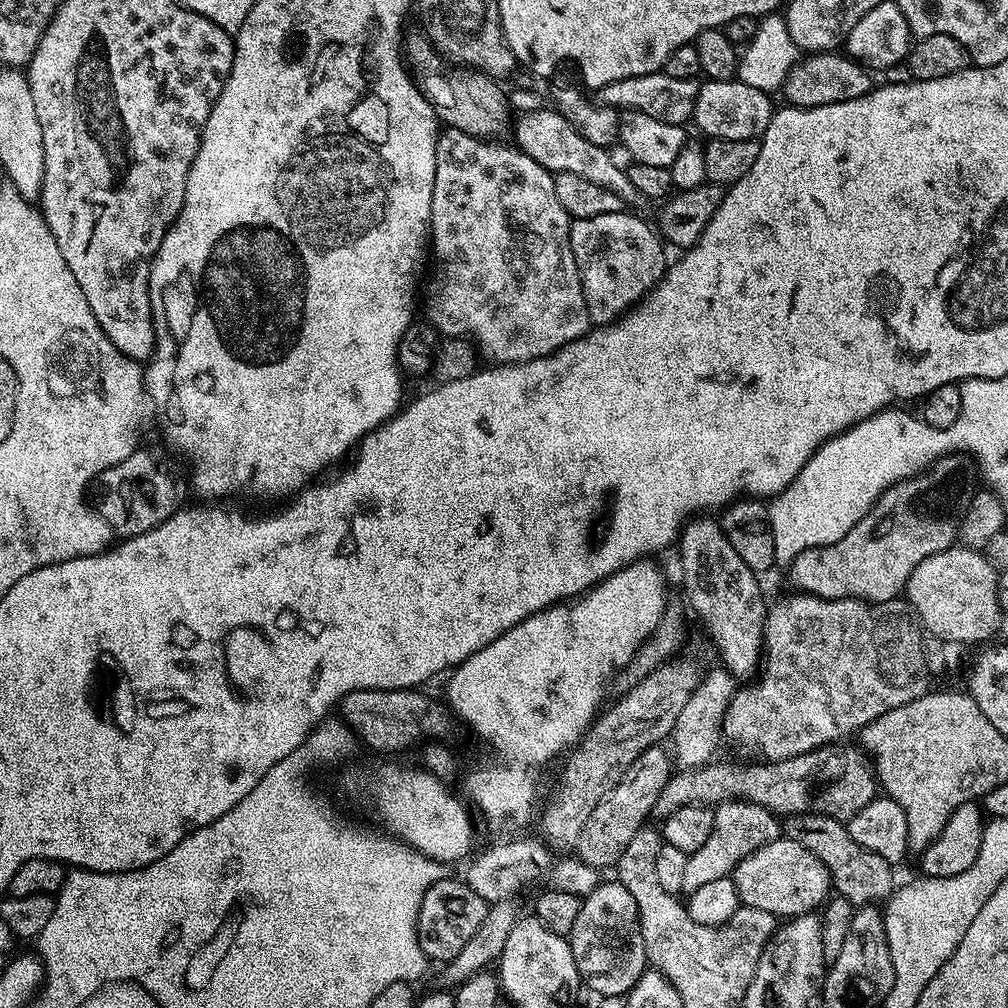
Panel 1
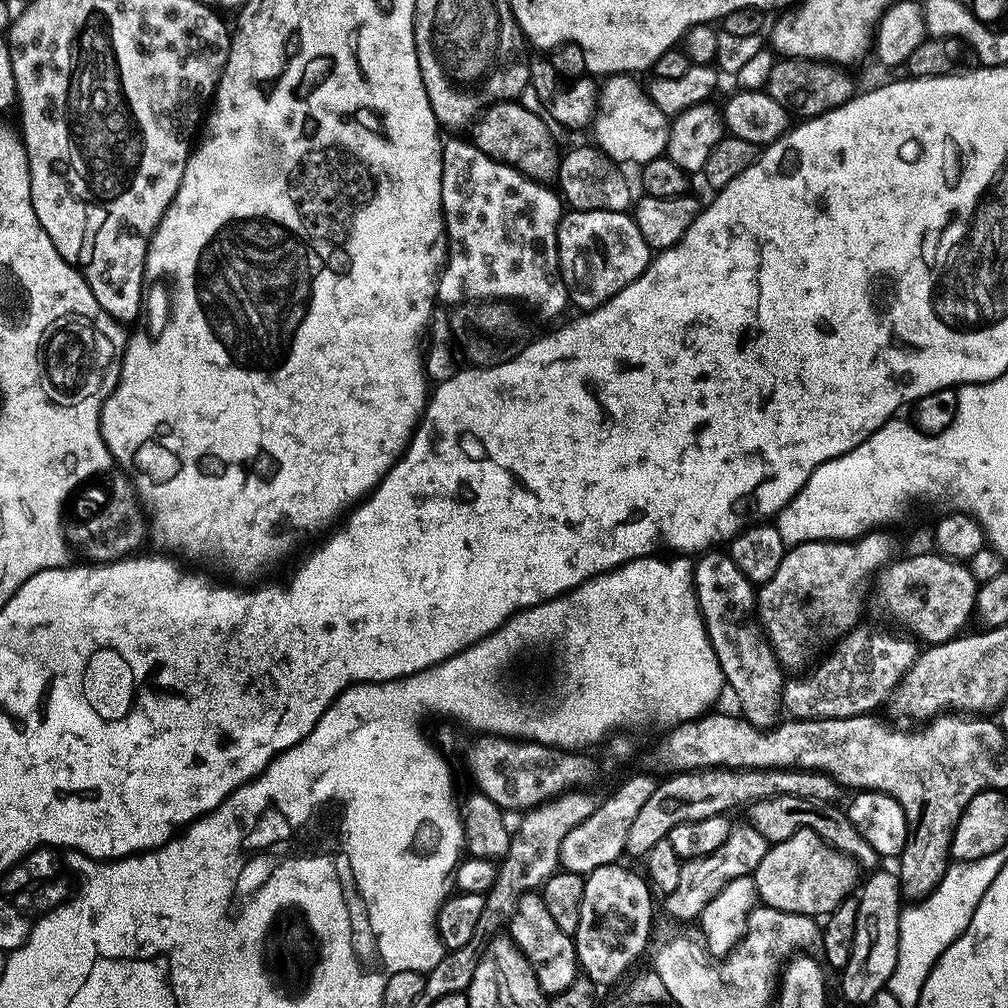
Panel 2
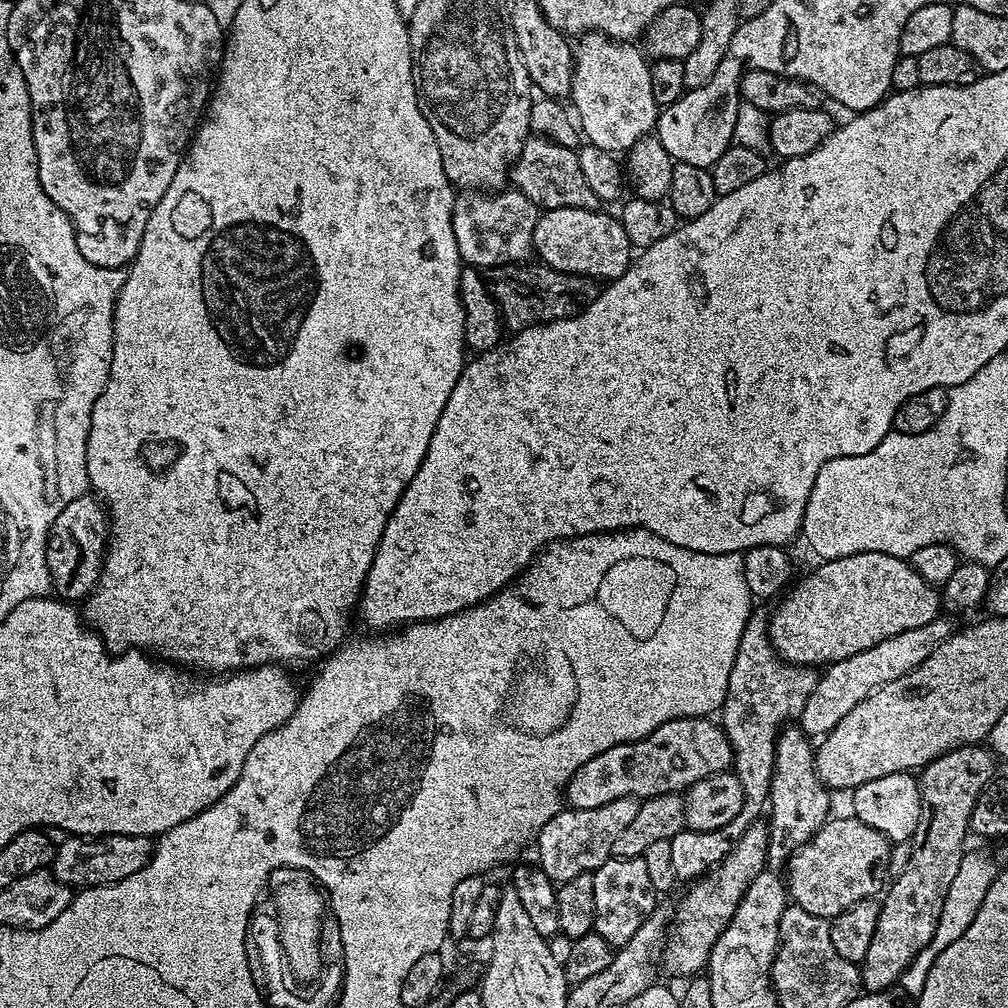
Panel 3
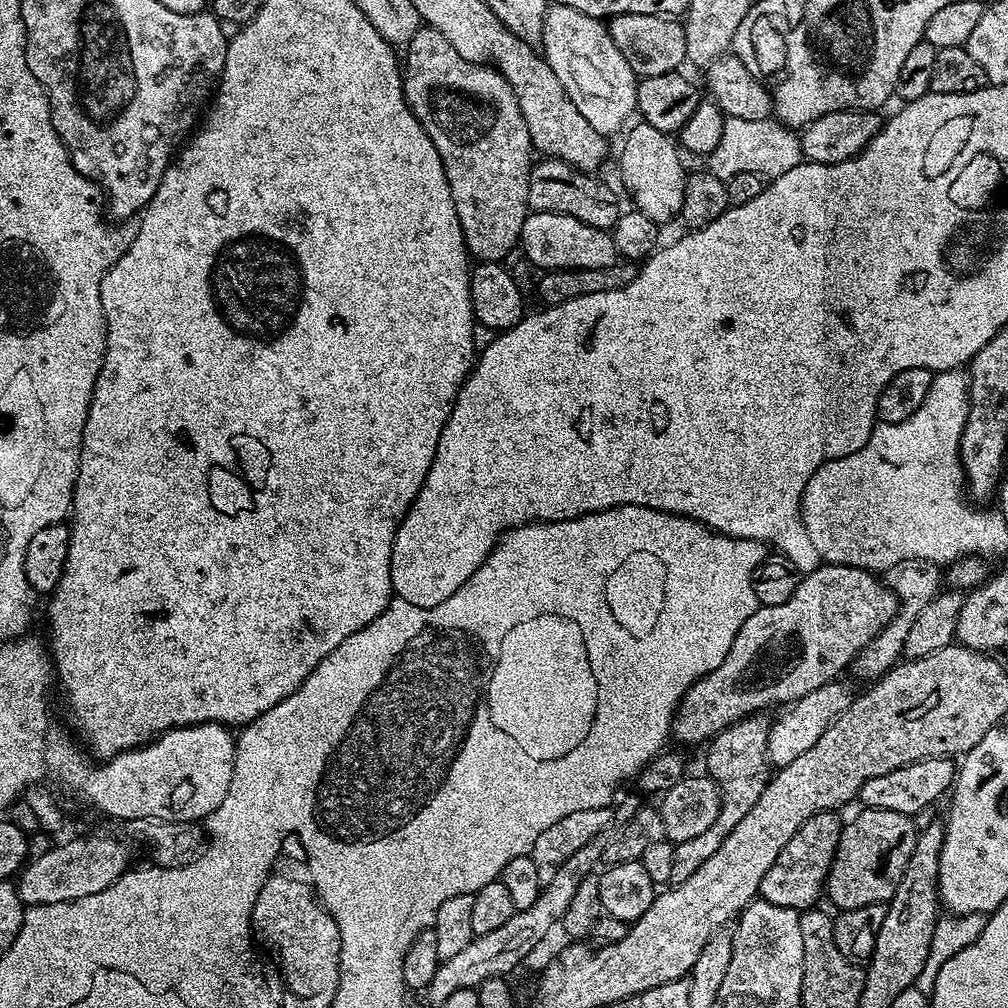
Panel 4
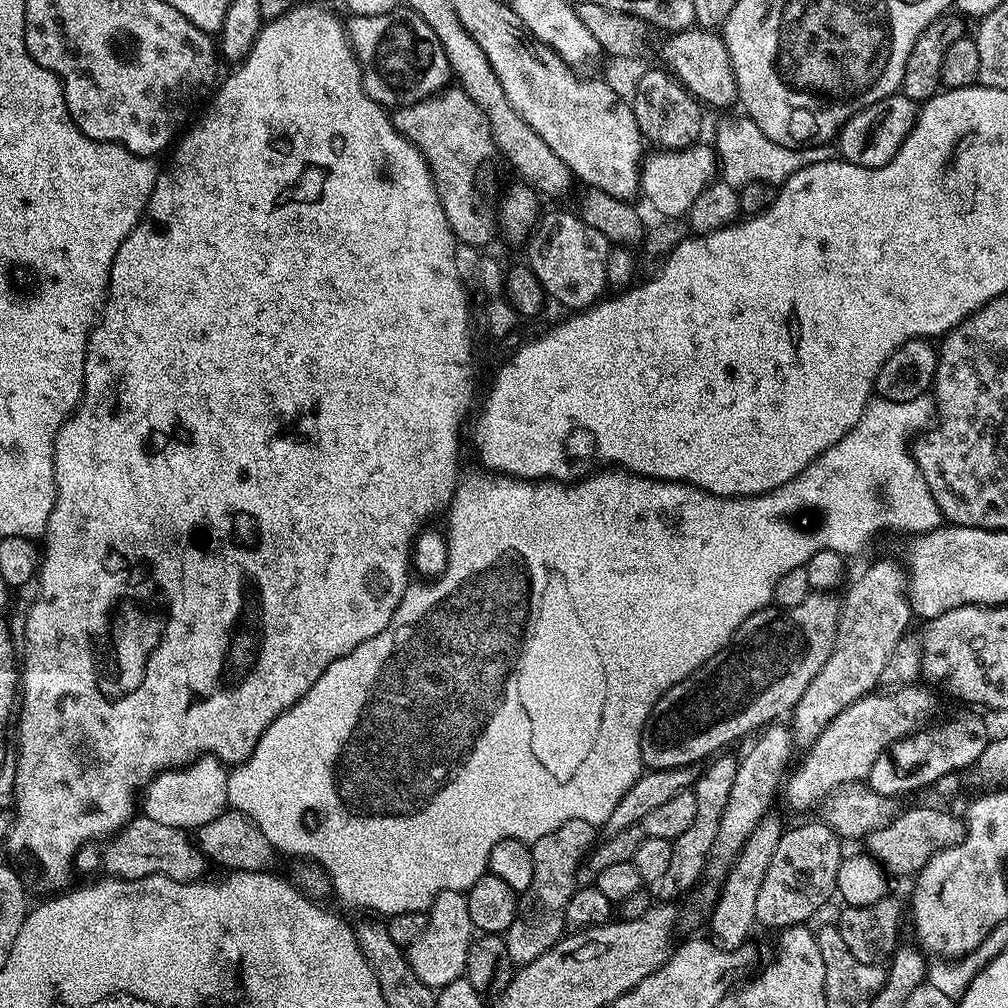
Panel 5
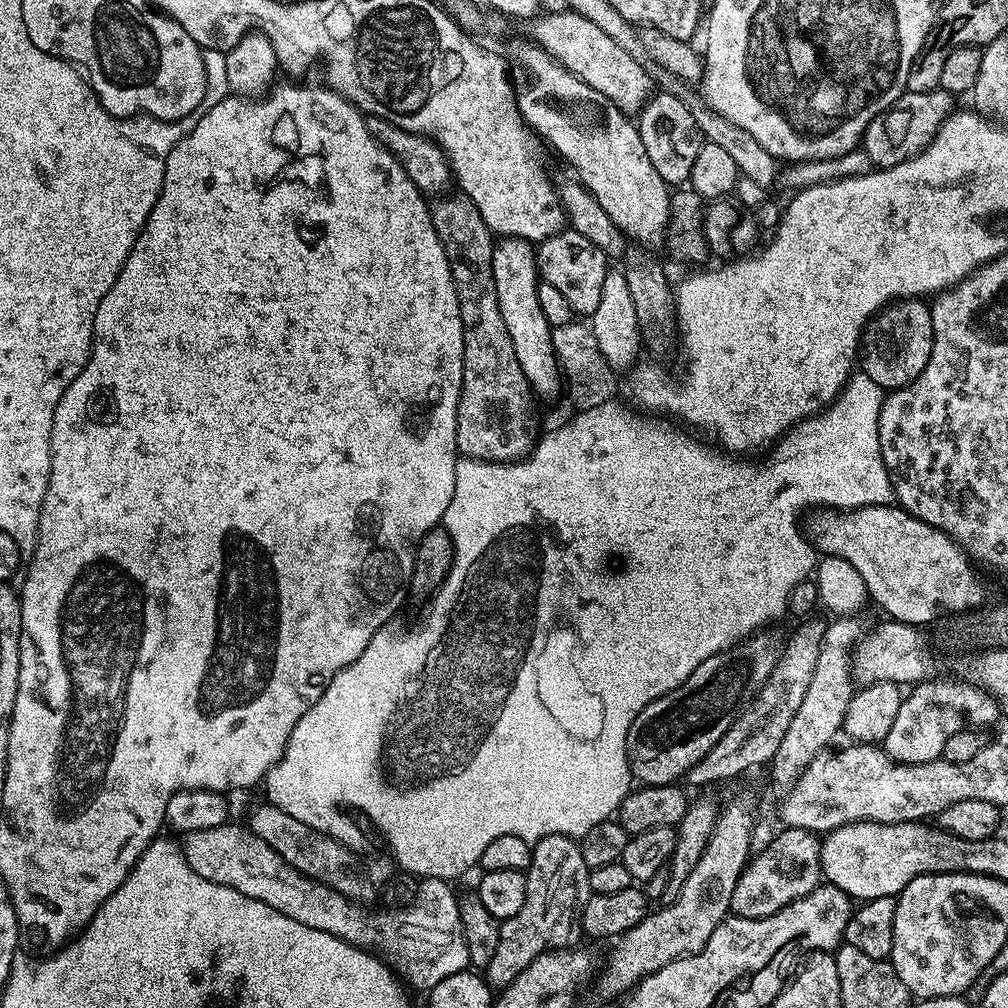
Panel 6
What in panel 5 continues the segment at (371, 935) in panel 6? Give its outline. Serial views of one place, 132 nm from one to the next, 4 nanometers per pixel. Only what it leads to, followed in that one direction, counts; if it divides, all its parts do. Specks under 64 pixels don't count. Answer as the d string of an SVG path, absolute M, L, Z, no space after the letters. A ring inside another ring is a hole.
M137 814L116 833L115 836L103 841L100 856L96 853L95 843L86 844L74 857L74 864L77 869L84 872L92 872L101 864L107 875L112 878L123 878L133 880L134 878L146 878L147 876L169 876L171 880L183 880L185 882L196 882L205 875L204 871L210 867L209 861L196 847L193 837L183 828L174 826L162 826L162 822L154 822L154 818L143 814ZM439 892L428 912L428 925L417 940L406 949L414 974L433 990L445 988L450 982L461 979L468 966L468 948L474 939L474 929L468 898L462 892Z

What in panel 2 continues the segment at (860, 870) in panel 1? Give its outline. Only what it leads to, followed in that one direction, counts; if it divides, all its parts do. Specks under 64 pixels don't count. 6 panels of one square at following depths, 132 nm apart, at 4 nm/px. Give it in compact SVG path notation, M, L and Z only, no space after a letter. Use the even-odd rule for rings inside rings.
M771 796L747 805L747 823L772 844L790 838L790 834L803 828L814 830L814 834L818 834L829 846L852 857L861 869L875 869L878 864L875 850L870 846L870 842L866 842L866 838L862 838L862 834L858 834L858 830L854 830L854 822L850 822L847 811L843 807L835 808L836 806L827 800L811 800L801 796Z

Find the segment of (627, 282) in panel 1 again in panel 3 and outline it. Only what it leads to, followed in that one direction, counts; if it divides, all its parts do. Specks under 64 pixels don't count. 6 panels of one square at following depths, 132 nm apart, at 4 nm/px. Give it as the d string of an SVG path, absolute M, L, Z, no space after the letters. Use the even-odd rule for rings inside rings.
M550 208L541 211L534 226L532 247L535 255L554 270L601 281L604 279L604 282L614 281L626 274L634 259L632 243L630 238L626 238L626 230L619 219L594 208Z

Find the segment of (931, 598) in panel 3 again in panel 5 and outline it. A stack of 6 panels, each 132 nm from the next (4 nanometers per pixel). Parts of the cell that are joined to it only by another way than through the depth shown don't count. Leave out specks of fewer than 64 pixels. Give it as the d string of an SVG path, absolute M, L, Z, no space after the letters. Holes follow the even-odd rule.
M813 590L809 592L805 600L798 602L798 606L790 606L789 608L769 606L762 609L761 612L754 613L750 618L746 618L746 622L742 622L742 626L732 636L732 641L721 652L714 654L714 658L710 658L705 662L697 672L690 674L682 682L678 682L678 686L674 686L669 690L654 706L642 734L642 758L645 765L649 769L687 768L699 765L701 762L707 761L713 754L727 749L724 747L727 744L734 743L739 736L749 735L748 737L751 737L753 734L759 733L765 726L787 717L802 698L802 694L806 694L806 686L810 686L810 682L814 682L814 674L818 674L818 670L822 670L822 666L826 666L826 658L830 658L832 647L836 641L838 622L840 621L840 603L841 601L833 593Z

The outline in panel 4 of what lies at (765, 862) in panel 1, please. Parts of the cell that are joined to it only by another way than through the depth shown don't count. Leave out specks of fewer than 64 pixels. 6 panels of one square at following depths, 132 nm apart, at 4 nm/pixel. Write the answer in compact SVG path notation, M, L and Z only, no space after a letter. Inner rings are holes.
M864 808L840 829L838 850L828 871L827 899L832 899L836 910L857 908L867 904L884 904L891 900L910 854L914 854L914 842L918 831L913 817L898 814L894 810Z

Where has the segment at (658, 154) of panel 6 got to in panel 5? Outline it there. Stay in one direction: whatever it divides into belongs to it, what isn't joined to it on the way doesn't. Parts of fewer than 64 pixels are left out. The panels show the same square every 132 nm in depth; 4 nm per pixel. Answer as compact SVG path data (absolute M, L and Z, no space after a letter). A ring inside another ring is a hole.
M652 68L637 78L636 93L630 96L632 113L645 141L653 149L678 151L691 148L701 139L700 127L704 124L704 116L700 113L702 105L671 71L660 68Z

